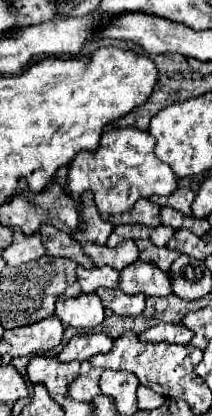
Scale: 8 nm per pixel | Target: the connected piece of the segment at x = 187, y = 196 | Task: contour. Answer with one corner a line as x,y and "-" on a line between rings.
179,187
179,189
175,189
171,195
165,195
165,197
153,195
149,201
157,203
159,207
167,205
167,207
179,209
183,215
191,215
191,205
193,205
193,199
195,199
195,193
193,193
189,187

